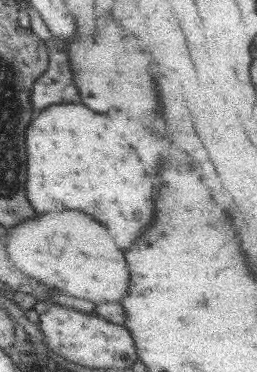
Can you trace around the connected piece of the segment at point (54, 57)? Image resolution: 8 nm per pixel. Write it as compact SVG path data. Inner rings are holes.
M48 43L49 65L35 78L30 90L31 107L36 113L52 104L80 104L77 87L73 84L68 56Z

